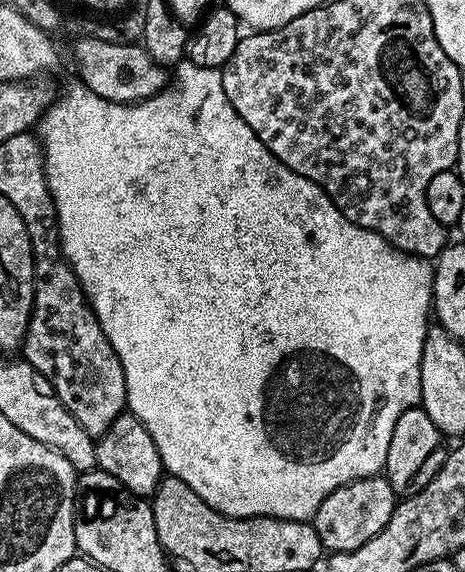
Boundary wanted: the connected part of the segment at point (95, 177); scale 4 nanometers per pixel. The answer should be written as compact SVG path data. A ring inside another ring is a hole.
M185 58L185 59L183 59L183 60L181 60L181 61L180 61L180 63L179 63L179 64L177 64L177 65L175 65L175 68L174 68L174 79L173 79L173 80L172 80L172 81L171 81L171 83L169 83L169 84L168 84L168 85L167 85L167 86L166 86L166 87L165 87L165 88L163 88L163 90L161 90L161 92L159 92L159 93L158 93L158 94L154 94L154 95L153 95L153 96L152 96L152 97L151 97L151 98L150 98L150 99L148 99L148 100L146 100L146 101L143 101L143 103L139 103L139 104L119 104L119 103L118 103L118 102L110 102L110 101L109 101L109 100L107 100L107 99L106 99L106 98L98 98L98 94L94 94L94 93L93 93L93 92L92 92L92 91L90 91L90 89L88 89L88 88L86 88L86 87L83 87L83 86L75 86L75 87L76 87L76 88L72 88L72 89L70 89L70 90L69 90L69 92L68 92L68 93L66 93L66 94L65 94L65 96L64 96L64 93L63 93L63 95L61 95L61 96L60 96L60 97L59 97L59 98L57 98L57 99L55 99L55 100L54 100L54 101L53 101L53 103L52 103L52 104L51 104L51 105L50 105L50 106L49 106L49 108L48 108L48 110L47 110L47 112L46 112L46 113L44 113L44 115L43 115L43 116L42 116L42 117L41 117L41 119L40 119L40 120L39 120L39 123L38 123L38 136L39 136L39 139L40 139L40 140L41 140L41 141L42 141L42 143L43 143L43 145L44 145L44 173L46 173L46 174L47 174L47 176L48 176L48 189L49 189L49 190L50 190L50 194L51 194L51 195L52 195L52 201L53 201L53 202L54 202L54 206L55 206L55 207L56 207L56 222L57 222L57 225L58 225L58 227L59 227L59 230L60 230L60 251L61 251L61 253L62 253L62 255L63 255L63 257L64 257L64 259L65 259L65 260L67 260L67 262L68 262L68 264L69 264L69 265L70 265L70 267L71 267L71 268L72 268L72 269L73 269L73 270L74 270L74 274L75 274L75 275L76 275L76 277L77 277L77 278L78 278L78 282L79 282L79 283L80 283L80 285L81 285L81 286L82 286L82 287L83 287L83 288L84 288L84 292L85 292L85 294L86 294L86 295L88 295L88 301L90 301L90 302L91 302L91 303L92 303L92 309L93 309L93 310L94 310L94 314L95 314L95 315L96 315L96 317L97 317L97 318L98 318L98 322L99 322L99 323L100 323L100 325L101 325L101 326L102 326L102 330L103 330L103 331L104 331L104 333L105 333L105 334L106 334L106 338L107 338L107 339L108 339L108 341L109 341L109 342L110 342L110 346L111 346L111 347L112 347L112 349L114 349L114 350L115 350L115 352L116 352L116 353L117 353L117 354L118 354L118 358L119 358L119 359L120 359L120 361L121 361L121 362L122 362L122 370L123 370L123 371L124 371L124 377L125 377L125 378L126 378L126 394L127 394L127 395L128 395L128 403L127 403L127 405L126 405L126 408L127 408L127 411L129 411L129 412L131 412L131 413L132 413L132 415L134 415L134 416L137 416L137 417L138 417L138 418L139 418L139 420L140 420L140 421L141 421L141 422L142 422L142 426L146 426L146 430L147 430L147 431L148 431L148 433L149 433L149 434L150 434L150 438L154 438L154 446L158 446L158 454L159 454L159 455L160 455L160 460L161 460L161 461L162 461L162 462L163 462L163 463L164 463L164 471L165 471L165 473L167 473L167 475L170 475L170 476L177 476L177 478L179 478L179 479L180 479L180 480L181 480L181 481L182 481L182 482L186 482L186 486L190 486L190 490L194 490L194 494L198 494L198 495L199 495L199 496L200 496L200 497L202 497L202 498L203 498L203 499L204 499L204 501L206 501L206 502L207 502L207 504L209 504L209 506L210 506L210 507L212 507L212 508L213 508L213 509L214 509L214 511L215 511L215 512L221 512L221 513L222 513L222 515L223 515L223 516L239 516L239 517L241 517L241 518L247 518L247 517L249 517L249 516L276 516L276 517L278 517L278 519L280 519L280 520L302 520L302 521L305 521L305 522L308 522L308 521L311 521L311 519L312 519L312 517L313 517L313 516L315 516L315 514L316 514L316 511L317 511L317 510L318 510L318 506L322 506L322 502L323 502L323 501L324 501L324 499L326 499L326 498L327 498L327 496L328 496L328 495L330 495L330 494L331 494L331 493L332 493L332 492L333 492L333 491L334 491L334 490L338 490L338 489L339 489L339 488L341 488L341 487L342 487L342 486L346 486L346 485L347 485L347 484L349 484L349 483L350 483L350 482L354 482L354 481L355 481L355 480L361 480L361 479L362 479L362 478L366 478L366 477L367 477L367 476L378 476L378 475L381 475L381 473L383 473L383 470L384 470L384 463L385 463L385 462L386 462L386 450L390 450L390 438L391 438L391 437L392 437L392 436L393 436L393 434L394 434L394 422L398 422L398 418L402 418L402 414L403 414L403 413L404 413L404 412L405 412L405 411L406 411L406 410L410 410L410 409L411 409L411 408L414 408L414 407L417 407L417 405L419 405L419 402L420 402L420 387L421 387L421 386L422 386L422 370L421 370L421 369L420 369L420 363L421 363L421 362L422 362L422 346L423 346L423 345L424 345L424 343L425 343L425 342L426 342L426 334L427 334L427 333L428 333L428 329L429 329L429 327L430 327L430 321L428 321L428 316L429 316L429 320L430 320L430 317L431 317L431 316L432 316L432 315L433 315L433 312L434 312L434 305L433 305L433 303L432 303L432 273L433 273L433 271L434 271L434 268L433 268L433 265L432 265L432 264L431 264L431 263L429 263L429 261L428 261L428 260L427 260L427 259L424 259L424 258L421 258L421 257L418 257L418 256L410 256L410 255L408 255L408 253L406 253L406 252L400 252L400 251L398 251L398 250L397 250L397 248L396 248L396 247L394 247L394 246L393 246L393 244L391 244L391 242L390 242L390 241L389 241L389 240L387 240L387 239L386 239L386 238L382 238L382 237L381 237L381 236L380 236L380 235L379 235L379 234L378 234L378 233L377 233L377 232L371 232L371 231L370 231L370 230L366 230L366 229L365 229L365 228L363 228L363 227L362 227L362 226L358 226L358 225L357 225L357 224L355 224L355 223L354 223L354 222L350 222L350 221L349 221L349 220L348 220L348 219L346 219L346 217L344 217L344 215L343 215L343 214L342 214L342 210L338 210L338 206L334 206L334 205L333 205L333 204L332 204L332 199L331 199L331 198L329 198L329 196L328 196L328 195L327 195L327 194L326 194L326 193L324 193L324 190L323 190L323 188L321 188L321 187L320 187L320 185L318 185L318 184L315 184L315 183L314 183L314 182L310 182L310 178L306 178L306 177L305 177L305 176L303 176L303 175L302 175L302 174L298 174L298 173L297 173L297 172L295 172L295 171L294 171L294 170L290 170L290 169L289 169L289 168L288 168L288 167L287 167L287 166L286 166L286 165L285 165L285 164L284 164L284 163L282 163L282 161L281 161L281 160L279 160L279 159L278 159L278 158L274 158L274 154L270 154L270 150L269 150L269 149L268 149L268 147L267 147L267 146L265 146L265 144L263 144L263 143L262 143L262 141L260 141L260 139L259 139L259 138L258 138L258 134L254 134L254 130L250 130L250 126L246 126L246 122L242 122L242 118L241 118L241 117L240 117L240 115L238 115L238 114L237 114L237 112L236 112L236 111L235 111L235 110L234 110L234 106L230 106L230 98L226 98L226 90L222 90L222 71L221 71L221 69L219 69L219 68L207 68L207 67L206 67L206 66L198 66L198 65L195 65L195 64L194 64L194 62L193 62L193 61L192 61L192 60L190 60L190 59L189 59L189 58ZM144 120L145 120L145 122L146 122L146 123L148 123L148 124L153 124L153 126L154 126L154 127L156 127L156 132L144 132Z

